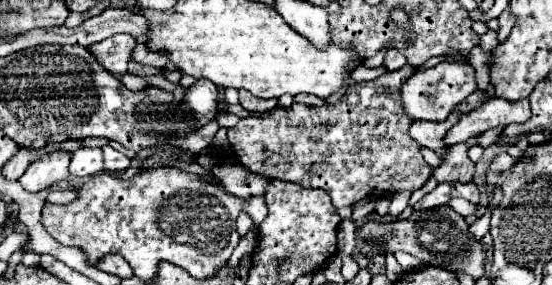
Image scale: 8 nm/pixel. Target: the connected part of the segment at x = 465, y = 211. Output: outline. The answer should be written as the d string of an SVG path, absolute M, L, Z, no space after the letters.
M453 198L449 202L447 202L446 205L449 205L453 210L464 217L466 217L467 215L475 214L477 210L476 204L473 204L462 198Z

